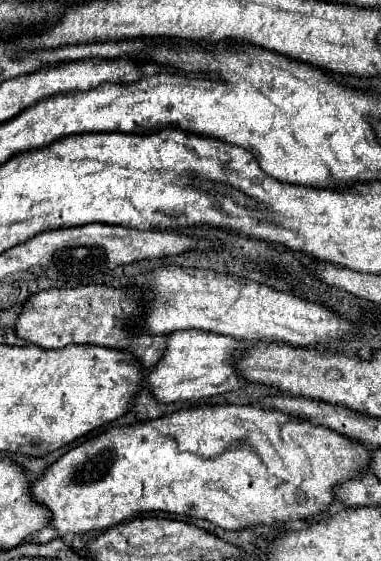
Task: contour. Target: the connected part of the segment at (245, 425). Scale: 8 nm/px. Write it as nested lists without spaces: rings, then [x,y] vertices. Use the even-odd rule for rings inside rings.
[[[223,404],[223,406],[199,406],[199,408],[189,408],[181,412],[173,412],[169,416],[149,420],[149,422],[139,422],[133,426],[117,426],[109,428],[107,432],[97,434],[95,438],[75,446],[67,454],[63,454],[55,464],[51,464],[45,474],[33,482],[31,486],[31,498],[39,504],[43,504],[49,512],[49,524],[59,532],[59,536],[65,536],[67,532],[77,532],[77,534],[87,534],[91,530],[107,530],[123,520],[133,518],[139,512],[167,512],[167,514],[179,514],[179,516],[189,516],[189,518],[203,518],[209,520],[225,530],[239,530],[251,524],[277,524],[277,522],[287,522],[287,520],[297,520],[297,518],[311,518],[317,516],[319,512],[325,510],[327,504],[333,502],[333,488],[349,478],[361,476],[361,470],[357,470],[357,462],[365,458],[365,450],[357,446],[357,442],[329,430],[329,428],[319,428],[307,422],[301,422],[299,418],[281,414],[277,410],[263,410],[257,406],[235,406],[235,404]]]

